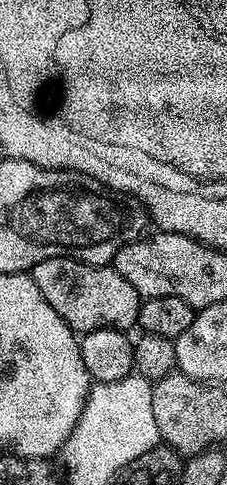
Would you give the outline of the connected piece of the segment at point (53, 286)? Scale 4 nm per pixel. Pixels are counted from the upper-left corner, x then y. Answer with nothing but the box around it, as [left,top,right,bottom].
[29,256,140,334]

